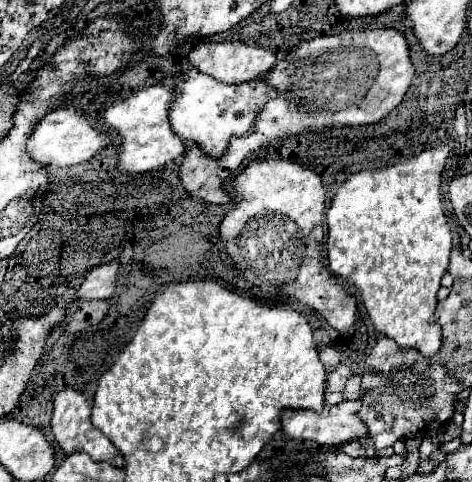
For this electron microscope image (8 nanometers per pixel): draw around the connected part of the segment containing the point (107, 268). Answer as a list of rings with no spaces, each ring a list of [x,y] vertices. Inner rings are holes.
[[[111,260],[111,262],[105,262],[105,264],[93,268],[87,274],[85,282],[81,284],[77,298],[81,298],[81,300],[111,298],[111,294],[115,292],[119,274],[121,274],[121,262],[119,260]]]

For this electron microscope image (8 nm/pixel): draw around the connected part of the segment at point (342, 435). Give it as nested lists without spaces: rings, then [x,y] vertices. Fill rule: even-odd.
[[[347,400],[337,406],[325,404],[323,412],[313,412],[313,410],[285,410],[281,416],[283,422],[283,432],[287,438],[297,438],[297,440],[313,440],[321,446],[343,446],[345,442],[367,438],[367,426],[361,422],[357,412],[361,410],[361,400]]]

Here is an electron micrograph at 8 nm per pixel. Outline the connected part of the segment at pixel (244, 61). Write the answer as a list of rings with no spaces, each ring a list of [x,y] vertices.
[[[203,42],[203,44],[197,44],[189,52],[189,60],[203,74],[209,74],[219,82],[243,84],[243,82],[251,82],[253,78],[259,78],[259,76],[267,74],[275,66],[277,56],[269,50],[265,50],[265,48],[249,46],[249,44],[243,44],[243,42]]]

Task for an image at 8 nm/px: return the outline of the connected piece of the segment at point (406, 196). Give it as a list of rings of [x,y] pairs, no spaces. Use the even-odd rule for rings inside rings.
[[[435,146],[401,164],[357,172],[339,188],[327,210],[327,252],[333,274],[361,290],[363,304],[377,332],[393,338],[403,348],[419,350],[427,358],[435,356],[441,348],[441,326],[433,320],[433,314],[453,244],[441,202],[441,172],[447,156],[449,146]]]

